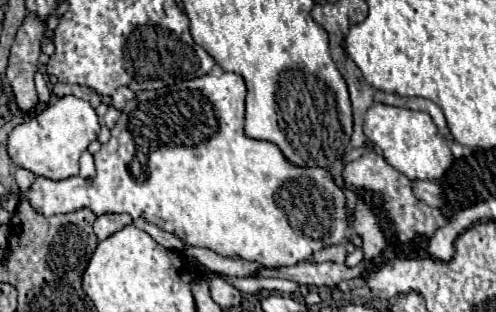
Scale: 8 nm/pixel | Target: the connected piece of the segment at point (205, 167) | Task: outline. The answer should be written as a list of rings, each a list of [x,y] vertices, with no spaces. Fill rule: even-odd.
[[[224,73],[222,77],[212,77],[204,75],[192,81],[182,81],[158,91],[140,91],[132,101],[126,103],[122,109],[122,115],[118,123],[112,129],[112,137],[108,143],[102,145],[102,149],[94,155],[96,159],[96,177],[92,184],[74,176],[61,181],[52,181],[46,177],[36,177],[32,187],[28,189],[28,199],[30,205],[44,215],[58,215],[76,211],[76,209],[88,208],[96,215],[106,215],[106,213],[128,213],[132,219],[146,219],[148,223],[154,223],[162,231],[174,233],[178,239],[184,243],[192,243],[192,247],[208,247],[210,251],[216,251],[218,255],[228,255],[230,259],[248,259],[254,263],[260,263],[264,267],[282,267],[282,265],[296,265],[300,261],[310,261],[316,251],[328,245],[342,243],[346,239],[346,231],[350,229],[348,221],[348,209],[346,209],[346,197],[342,189],[334,183],[332,175],[322,169],[322,167],[298,167],[290,163],[284,153],[278,149],[278,145],[270,141],[256,141],[244,135],[244,99],[246,99],[246,85],[244,79],[236,73]]]

